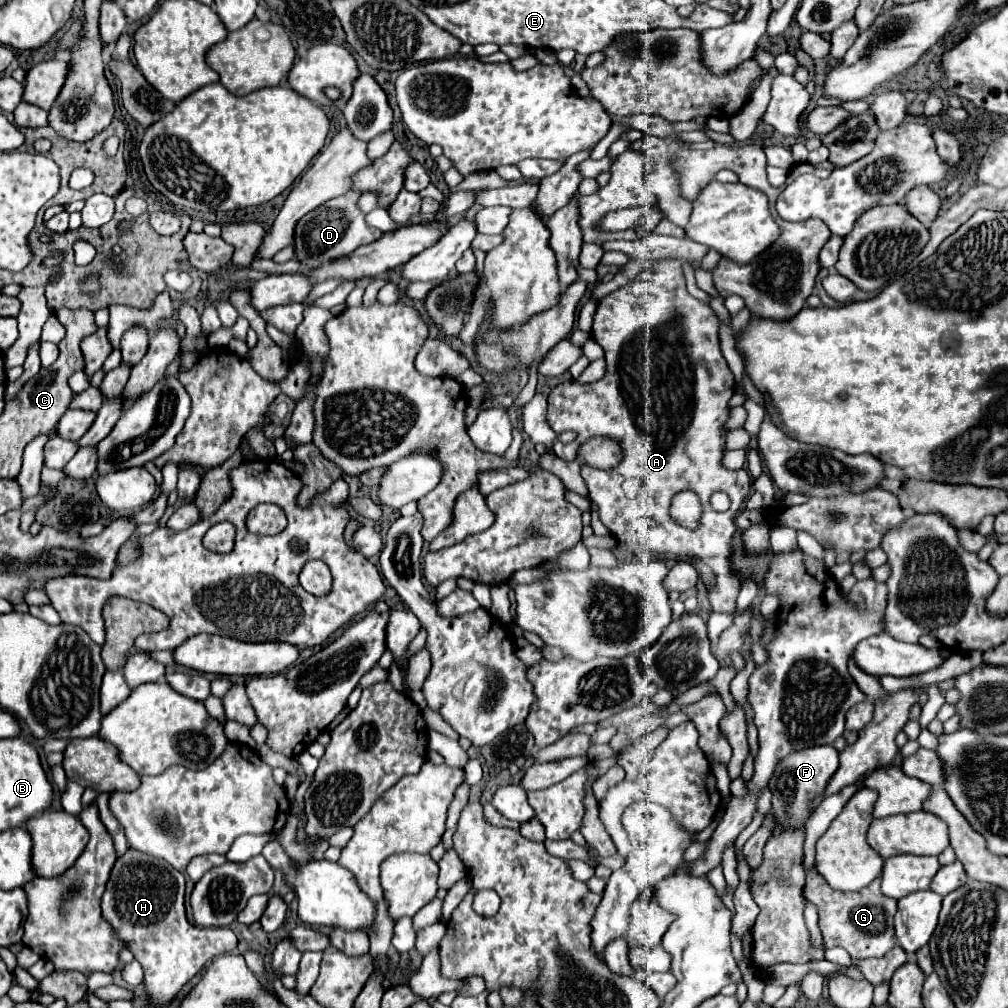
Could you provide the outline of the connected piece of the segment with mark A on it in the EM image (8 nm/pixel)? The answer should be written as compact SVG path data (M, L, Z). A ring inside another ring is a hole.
M672 259L650 263L650 269L644 271L632 285L610 293L598 303L592 325L592 337L604 349L606 375L600 381L586 385L574 379L558 383L548 395L548 423L556 435L570 429L578 433L576 441L572 443L562 443L560 439L556 439L552 445L554 453L568 461L574 461L582 443L586 443L592 437L608 437L620 445L624 457L616 467L602 471L584 465L580 471L582 479L590 489L592 501L598 505L602 523L624 545L630 547L644 545L652 553L680 555L692 561L700 561L712 569L714 573L712 587L706 587L712 611L734 615L734 625L724 629L718 637L716 657L720 661L720 667L732 667L730 653L738 653L742 649L750 631L750 617L752 617L750 607L744 611L736 609L736 599L742 587L742 579L732 569L732 555L734 555L732 541L738 531L736 517L750 495L752 477L748 475L746 469L730 471L722 465L726 453L726 431L722 431L722 427L726 427L726 419L730 419L728 401L734 395L736 381L720 351L718 331L720 331L720 321L716 313L710 309L710 305L700 303L686 291L682 263ZM628 477L642 479L642 489L636 499L628 499L622 489L622 483ZM680 491L694 491L702 501L702 523L696 529L684 529L670 517L672 497ZM714 491L728 493L732 505L726 513L718 513L710 507L708 499L710 493Z

